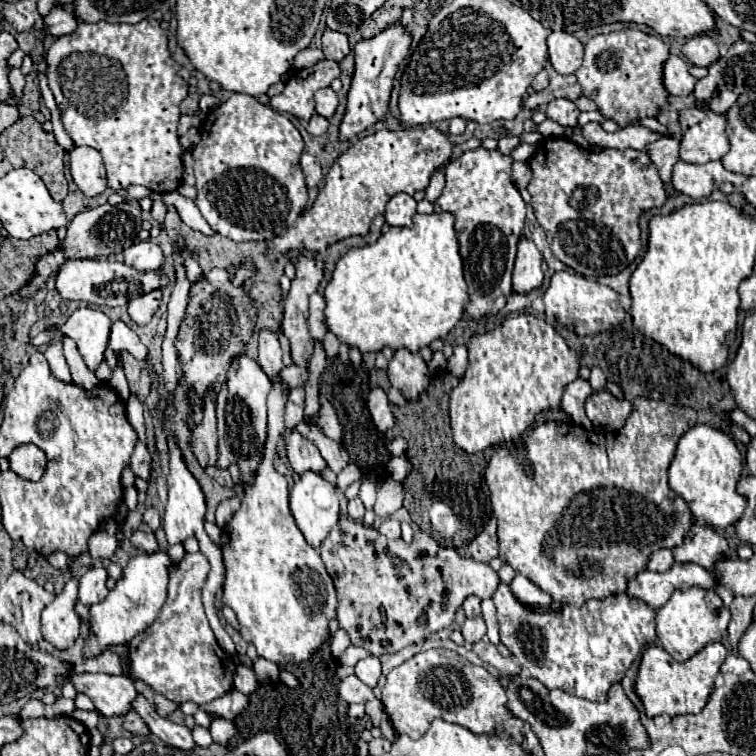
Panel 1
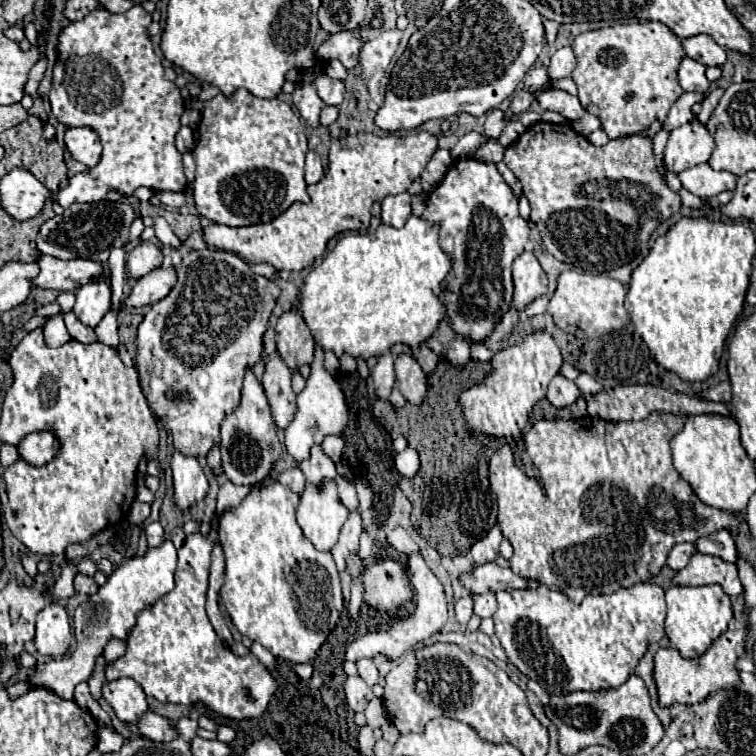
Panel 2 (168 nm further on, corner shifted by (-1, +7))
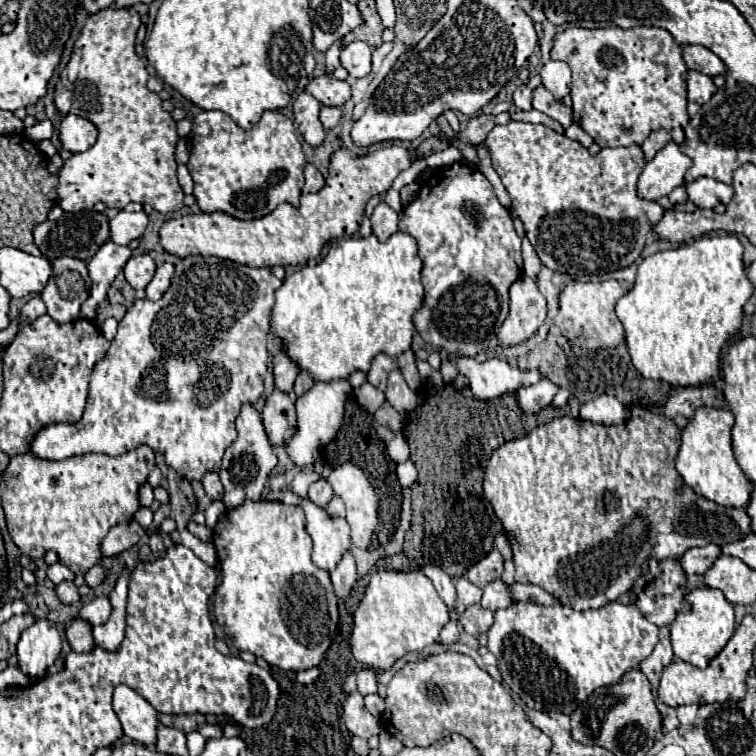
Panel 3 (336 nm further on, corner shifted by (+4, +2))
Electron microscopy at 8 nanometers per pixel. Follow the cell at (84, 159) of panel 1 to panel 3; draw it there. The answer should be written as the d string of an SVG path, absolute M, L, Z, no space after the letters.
M66 115L60 125L60 141L66 151L80 153L94 145L98 129L80 115Z

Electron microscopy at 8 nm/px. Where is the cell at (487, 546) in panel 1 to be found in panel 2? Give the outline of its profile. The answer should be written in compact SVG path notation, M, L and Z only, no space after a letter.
M495 524L495 528L491 528L491 532L487 532L487 536L483 536L483 540L477 540L471 546L471 556L473 556L475 564L495 562L497 556L499 556L501 540L503 540L503 534L501 534L499 526Z

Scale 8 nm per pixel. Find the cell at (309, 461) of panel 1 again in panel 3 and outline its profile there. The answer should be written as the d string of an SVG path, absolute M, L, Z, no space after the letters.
M324 479L314 481L314 483L310 485L310 489L308 489L308 499L310 499L314 505L318 505L318 507L326 507L326 505L330 503L332 495L334 495L334 493L332 493L330 485L328 485Z

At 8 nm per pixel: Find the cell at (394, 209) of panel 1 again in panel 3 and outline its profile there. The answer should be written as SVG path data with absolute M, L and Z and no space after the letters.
M380 201L370 215L372 221L372 233L378 237L378 241L386 241L390 235L398 231L398 213L388 207L384 201Z

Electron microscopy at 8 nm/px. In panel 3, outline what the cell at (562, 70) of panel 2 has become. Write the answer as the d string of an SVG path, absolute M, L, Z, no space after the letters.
M548 61L542 71L542 85L554 95L556 101L562 101L570 93L570 67L564 61Z

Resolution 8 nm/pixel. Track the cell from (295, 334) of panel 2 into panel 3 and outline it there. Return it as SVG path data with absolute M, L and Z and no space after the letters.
M280 349L274 357L274 381L282 393L290 393L294 387L294 379L298 375L298 367L290 361L284 349Z

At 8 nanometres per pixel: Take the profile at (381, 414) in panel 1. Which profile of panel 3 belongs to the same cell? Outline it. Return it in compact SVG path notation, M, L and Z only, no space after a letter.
M380 353L380 355L376 355L374 361L372 361L372 367L370 367L370 371L368 371L368 381L370 381L376 389L384 391L384 389L386 389L386 381L388 381L388 373L390 373L392 369L396 369L394 359L392 359L390 355L386 355L386 353Z

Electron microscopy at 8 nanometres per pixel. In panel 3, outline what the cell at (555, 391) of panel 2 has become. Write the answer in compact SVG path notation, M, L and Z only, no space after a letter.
M542 379L538 381L536 385L530 385L530 387L520 387L514 397L516 397L516 403L518 407L524 411L524 413L538 413L542 407L550 405L550 401L554 399L558 387L548 381L548 379Z

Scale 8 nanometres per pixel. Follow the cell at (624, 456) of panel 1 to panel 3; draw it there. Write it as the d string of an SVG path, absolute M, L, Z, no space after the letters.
M634 407L632 411L634 415L630 421L612 427L572 417L552 419L526 437L506 441L494 451L486 467L484 493L496 517L502 521L514 551L516 581L530 581L572 609L598 609L626 595L634 579L644 573L650 555L656 559L682 557L682 553L692 547L708 543L726 545L750 533L750 517L744 509L722 507L714 501L706 505L706 499L698 497L680 479L674 467L680 445L680 429L676 423L650 409Z

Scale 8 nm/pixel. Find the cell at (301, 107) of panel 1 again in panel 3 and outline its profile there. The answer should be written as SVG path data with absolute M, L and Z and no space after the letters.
M298 95L294 101L294 117L298 123L298 129L304 137L304 141L312 147L318 147L324 143L326 131L318 119L322 103L316 101L312 95Z

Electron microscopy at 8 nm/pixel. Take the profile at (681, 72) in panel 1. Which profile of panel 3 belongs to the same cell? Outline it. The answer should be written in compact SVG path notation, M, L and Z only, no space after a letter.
M690 71L688 73L688 101L694 103L706 103L710 101L710 97L716 93L716 85L712 83L712 79L704 73L698 71Z

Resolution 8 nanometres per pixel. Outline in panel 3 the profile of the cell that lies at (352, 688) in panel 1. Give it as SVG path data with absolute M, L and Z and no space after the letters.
M356 691L344 703L344 723L346 729L356 737L372 737L382 731L382 725L374 715L364 707L364 697Z

